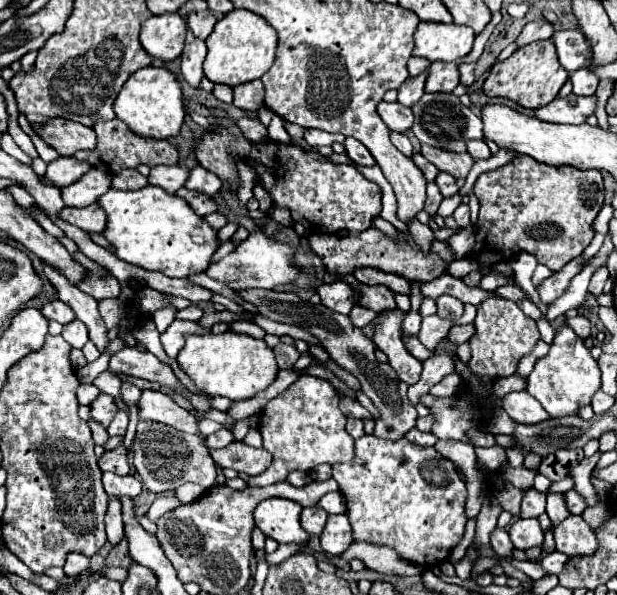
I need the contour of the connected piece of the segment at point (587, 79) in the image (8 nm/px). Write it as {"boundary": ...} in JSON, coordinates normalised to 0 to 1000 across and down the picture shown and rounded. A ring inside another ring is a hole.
{"boundary":[[[943,114],[943,118],[934,118],[927,128],[924,128],[924,138],[930,141],[930,158],[934,161],[959,161],[966,155],[966,145],[969,145],[969,131],[959,118],[953,114]]]}

